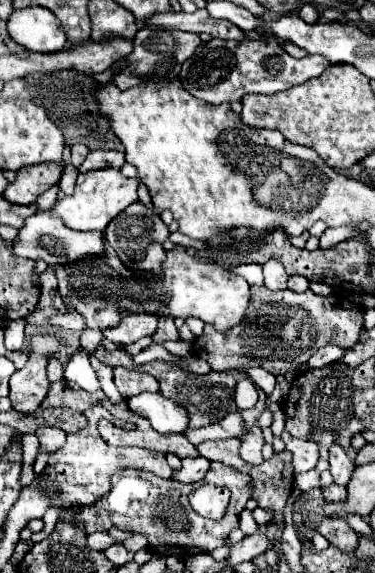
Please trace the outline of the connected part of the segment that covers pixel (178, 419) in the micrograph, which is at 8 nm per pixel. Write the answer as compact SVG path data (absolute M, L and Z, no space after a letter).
M141 392L127 400L131 412L147 418L157 432L183 432L187 428L187 412L183 406L159 392Z

